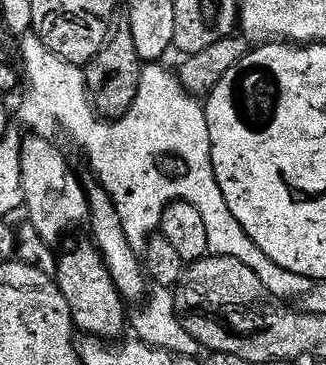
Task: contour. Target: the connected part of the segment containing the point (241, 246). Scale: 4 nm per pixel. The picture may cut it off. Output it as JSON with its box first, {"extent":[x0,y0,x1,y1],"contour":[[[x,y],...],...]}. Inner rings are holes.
{"extent":[19,33,306,293],"contour":[[[30,33],[20,36],[19,43],[21,43],[21,59],[25,62],[23,79],[24,82],[25,79],[29,82],[29,87],[33,90],[26,93],[25,100],[21,103],[22,121],[29,126],[30,132],[43,136],[53,133],[49,131],[55,130],[56,127],[62,127],[73,138],[74,145],[81,147],[90,169],[93,170],[94,177],[97,178],[94,180],[111,197],[111,201],[117,207],[117,216],[123,225],[123,233],[127,233],[127,241],[134,251],[144,252],[149,236],[160,228],[161,218],[169,203],[190,203],[195,205],[195,209],[199,209],[203,222],[207,224],[207,245],[210,255],[235,257],[235,261],[243,261],[243,265],[247,265],[247,269],[256,273],[259,281],[263,281],[266,291],[270,293],[306,286],[306,279],[275,265],[275,261],[271,261],[267,253],[263,253],[263,249],[259,249],[259,245],[255,245],[255,241],[247,237],[243,225],[235,221],[231,209],[227,209],[227,197],[223,197],[223,189],[219,189],[219,181],[215,181],[208,146],[201,145],[198,149],[197,163],[190,165],[190,172],[184,167],[185,147],[181,142],[185,139],[185,130],[188,127],[200,128],[202,126],[203,119],[198,112],[202,110],[203,103],[200,98],[186,91],[180,78],[174,72],[172,75],[167,68],[161,67],[165,65],[142,66],[139,93],[131,109],[121,119],[110,121],[101,118],[97,110],[93,108],[92,101],[88,99],[89,90],[85,84],[85,72],[78,64],[64,63],[55,53],[51,53],[51,49],[47,49],[47,45],[43,45],[38,35]]]}

